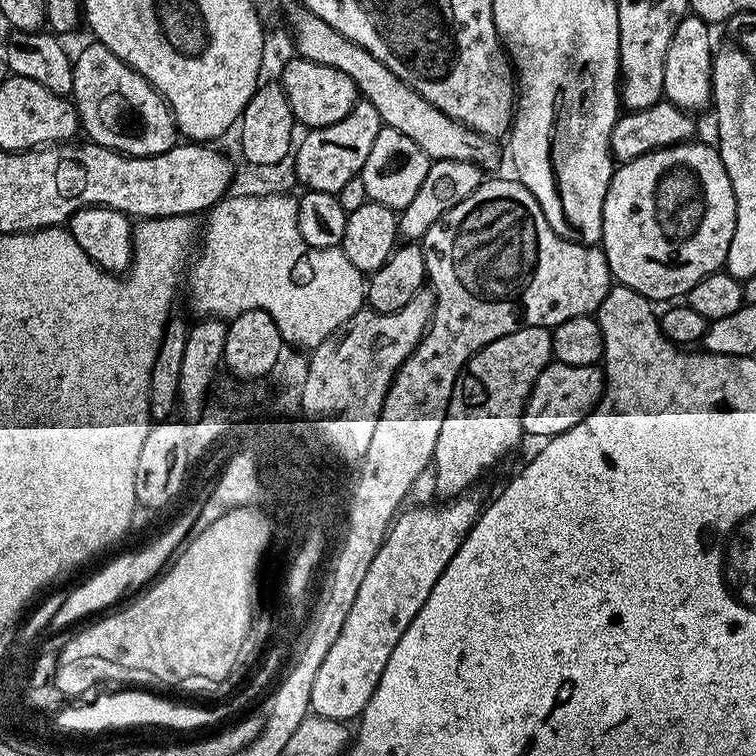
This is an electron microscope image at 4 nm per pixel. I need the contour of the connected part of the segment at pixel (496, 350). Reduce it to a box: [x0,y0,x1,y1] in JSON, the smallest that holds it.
[432,326,553,498]

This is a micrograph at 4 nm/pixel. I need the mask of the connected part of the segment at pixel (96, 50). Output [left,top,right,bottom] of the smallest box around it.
[70,42,178,156]

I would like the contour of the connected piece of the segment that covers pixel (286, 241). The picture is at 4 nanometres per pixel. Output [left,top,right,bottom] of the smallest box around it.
[188,196,366,348]

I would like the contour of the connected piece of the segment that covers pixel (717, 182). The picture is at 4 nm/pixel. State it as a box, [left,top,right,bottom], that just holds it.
[602,142,736,302]

